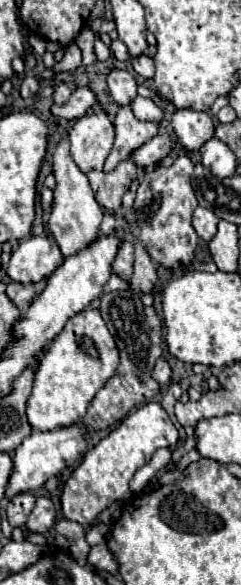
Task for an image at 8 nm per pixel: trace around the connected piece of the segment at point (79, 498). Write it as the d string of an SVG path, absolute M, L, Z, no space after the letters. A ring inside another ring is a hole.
M149 401L141 405L135 413L127 415L109 435L105 435L97 445L93 445L85 453L81 465L65 481L61 493L63 517L81 523L85 531L93 527L97 515L105 511L113 501L125 501L131 497L129 481L135 471L149 463L159 447L175 447L177 439L179 433L171 423L167 411L159 403Z

